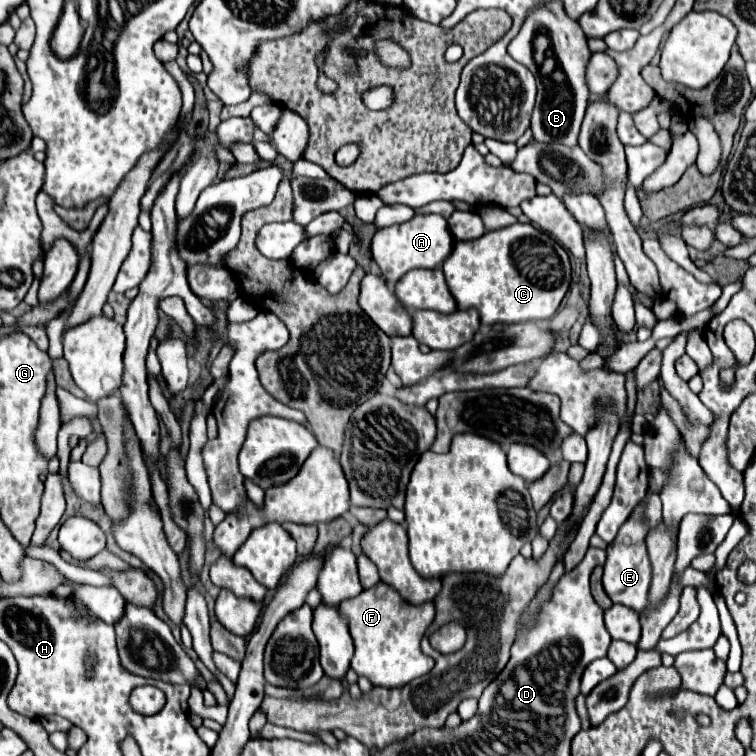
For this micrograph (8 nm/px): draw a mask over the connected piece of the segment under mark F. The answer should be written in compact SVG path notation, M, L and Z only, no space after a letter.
M378 582L374 588L344 600L340 612L350 620L350 634L356 646L350 666L358 676L366 676L374 686L400 688L432 670L434 660L420 650L420 640L434 620L434 602L408 604L396 588Z

